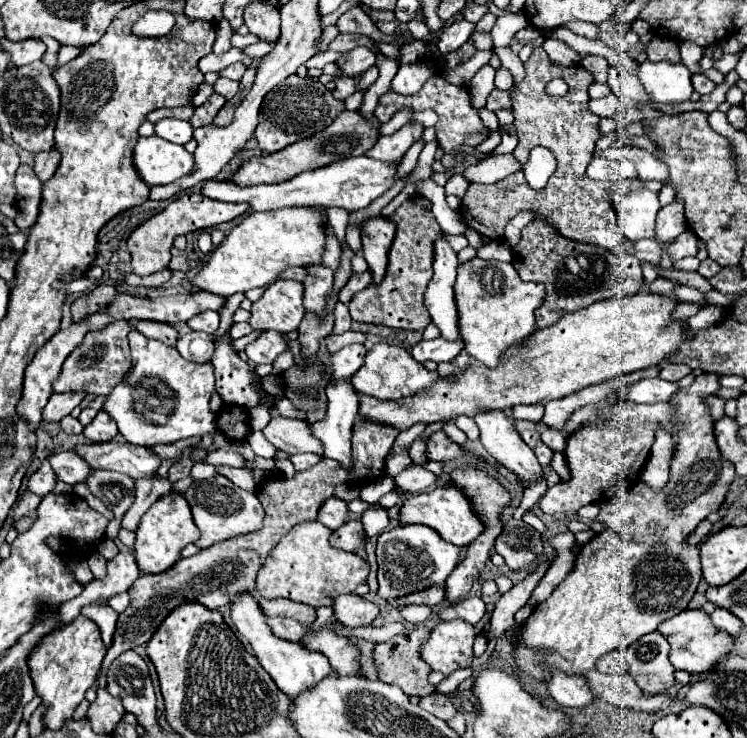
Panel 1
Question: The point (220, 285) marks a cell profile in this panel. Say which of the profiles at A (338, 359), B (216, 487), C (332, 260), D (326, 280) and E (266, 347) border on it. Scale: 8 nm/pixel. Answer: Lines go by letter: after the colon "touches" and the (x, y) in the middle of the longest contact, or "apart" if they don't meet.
A: apart
B: apart
C: touches (324, 246)
D: touches (313, 263)
E: apart

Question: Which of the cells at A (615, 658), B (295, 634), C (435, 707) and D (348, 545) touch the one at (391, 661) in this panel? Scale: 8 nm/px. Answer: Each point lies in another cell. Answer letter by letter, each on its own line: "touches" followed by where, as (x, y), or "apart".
A: apart
B: apart
C: touches (428, 694)
D: apart

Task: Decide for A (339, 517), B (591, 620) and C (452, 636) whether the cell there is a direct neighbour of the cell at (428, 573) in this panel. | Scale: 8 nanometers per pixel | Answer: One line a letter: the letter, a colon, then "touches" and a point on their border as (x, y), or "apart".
A: apart
B: apart
C: apart

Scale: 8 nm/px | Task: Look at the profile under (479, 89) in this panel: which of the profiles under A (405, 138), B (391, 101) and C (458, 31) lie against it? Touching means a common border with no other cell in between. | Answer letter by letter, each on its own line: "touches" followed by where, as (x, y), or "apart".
A: apart
B: touches (470, 102)
C: apart

